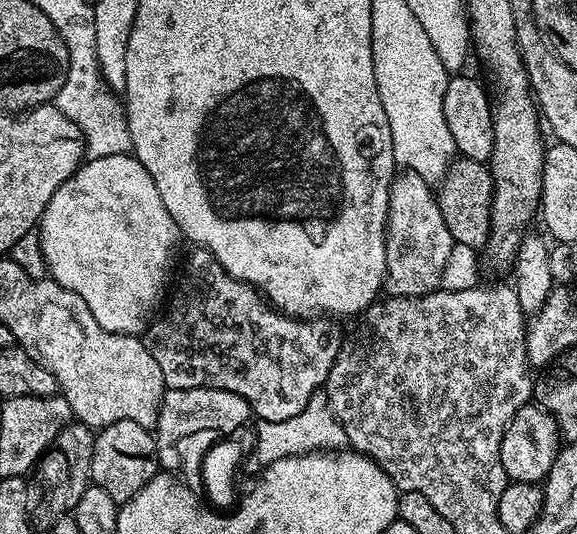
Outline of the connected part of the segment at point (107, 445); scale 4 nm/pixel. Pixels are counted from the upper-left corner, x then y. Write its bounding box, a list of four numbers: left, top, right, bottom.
[91,421,161,505]

